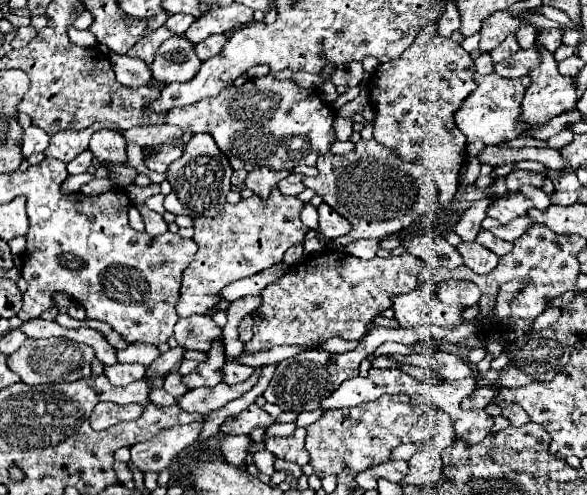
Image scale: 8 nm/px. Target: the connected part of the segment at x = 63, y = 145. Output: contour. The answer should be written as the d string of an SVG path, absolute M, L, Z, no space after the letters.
M102 121L94 123L89 129L85 129L85 131L59 131L57 135L51 137L51 143L49 143L49 147L45 149L45 155L69 163L69 161L73 161L79 153L83 153L83 151L87 149L89 137L91 137L95 131L101 129L120 130L115 123Z

